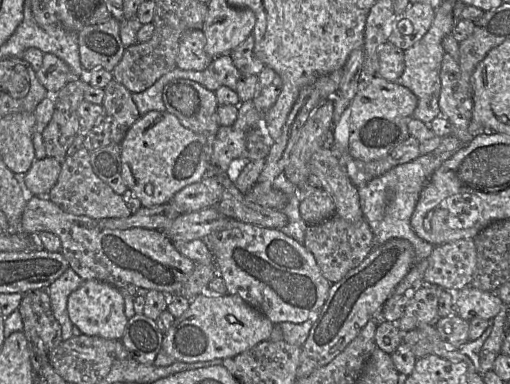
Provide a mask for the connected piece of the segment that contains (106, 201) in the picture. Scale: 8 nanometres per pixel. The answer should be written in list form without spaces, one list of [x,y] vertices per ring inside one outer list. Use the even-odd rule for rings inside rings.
[[[82,147],[66,157],[61,164],[58,180],[48,194],[49,200],[63,211],[87,216],[95,220],[104,218],[127,218],[132,213],[121,195],[116,194],[106,183],[95,175],[90,163],[90,153]]]

